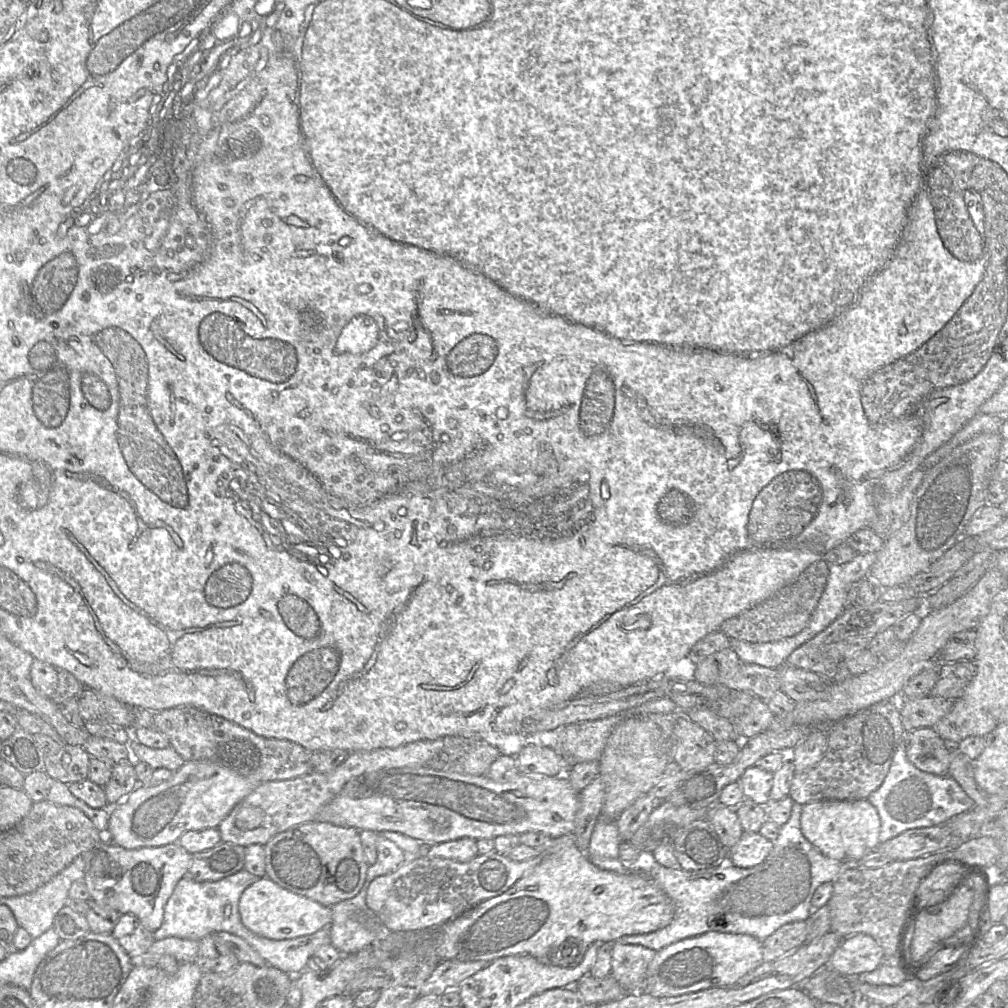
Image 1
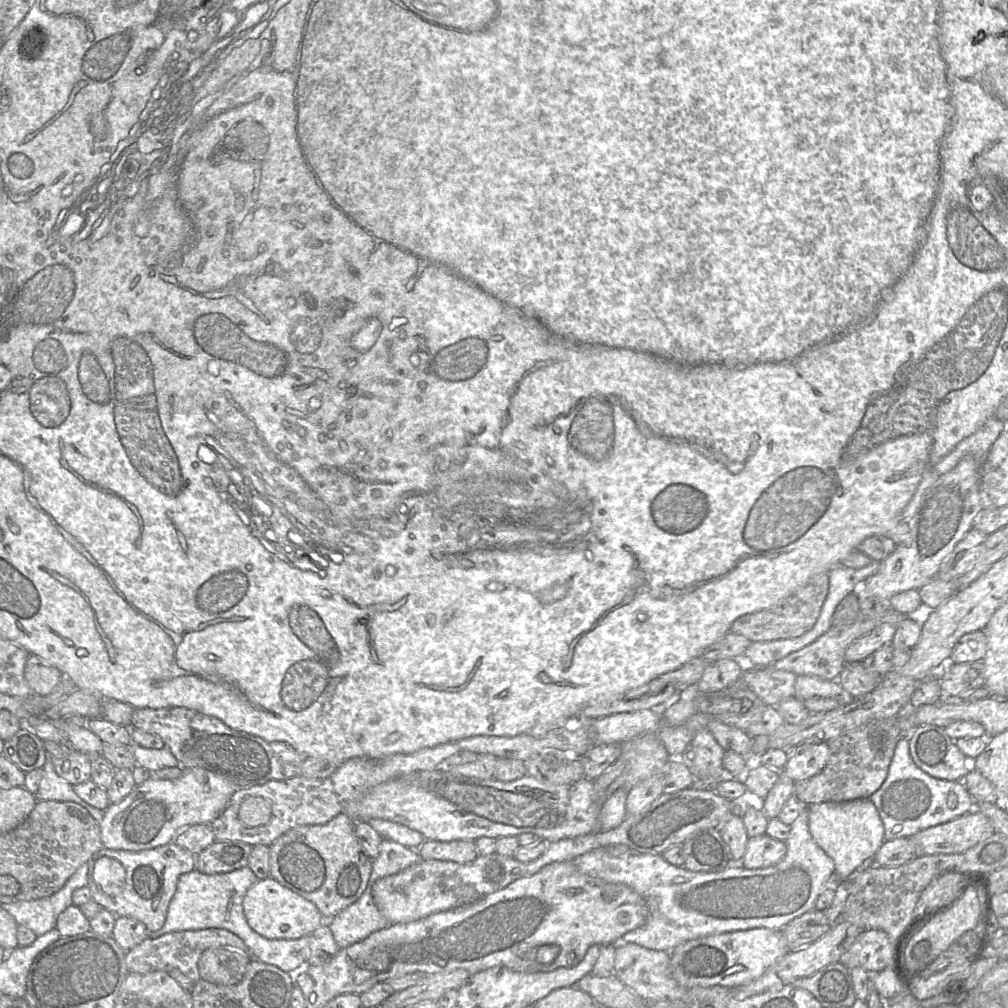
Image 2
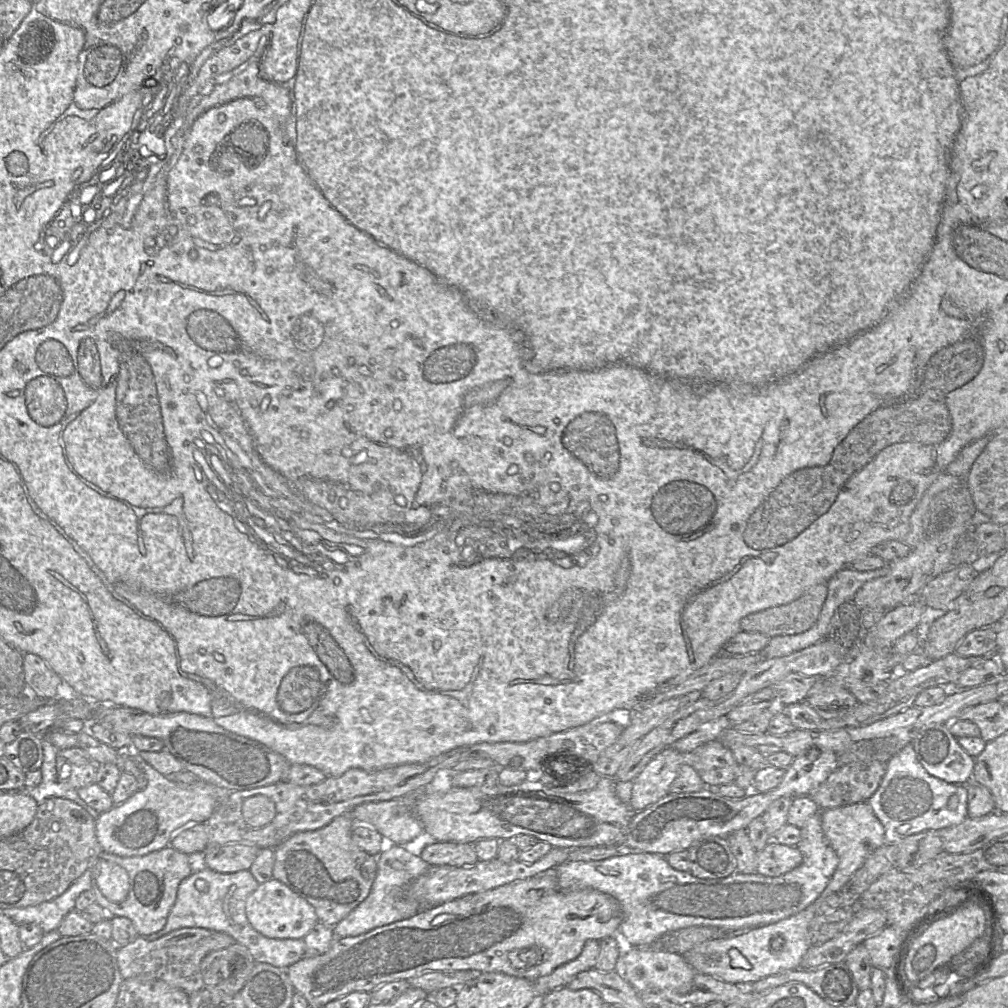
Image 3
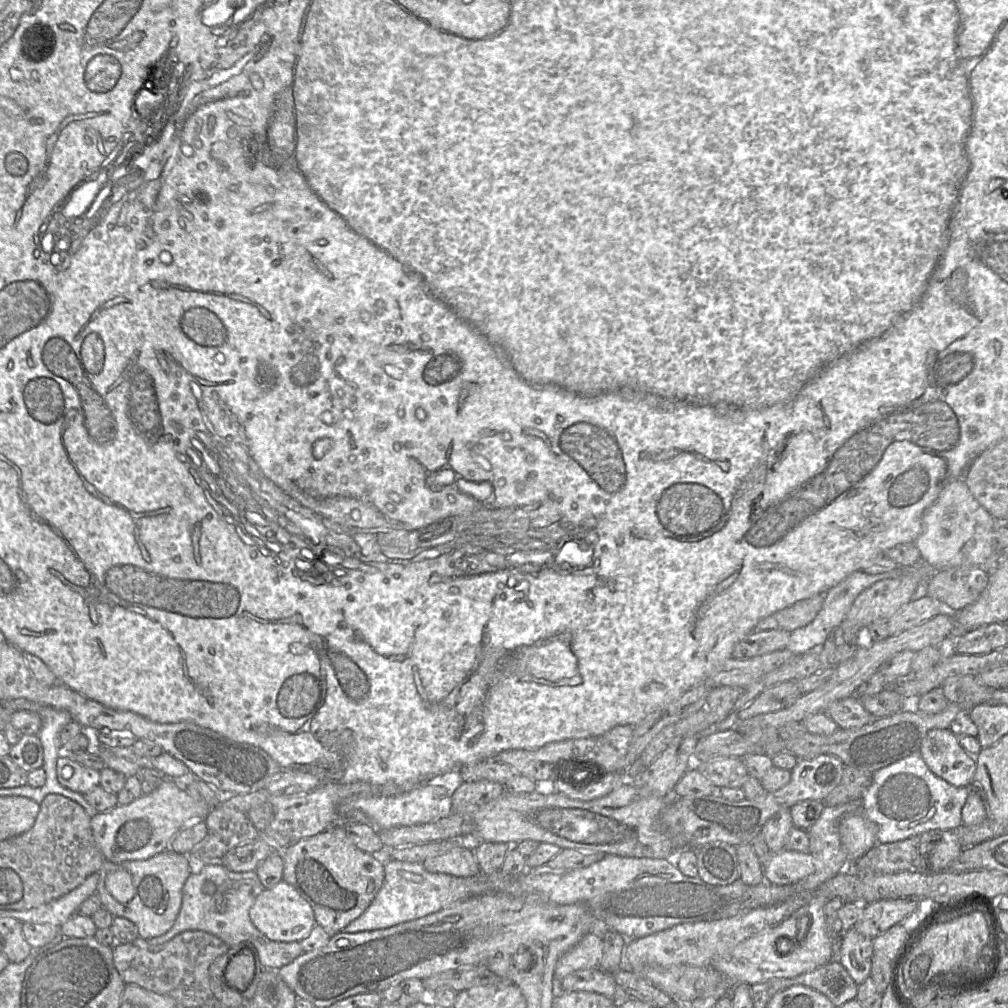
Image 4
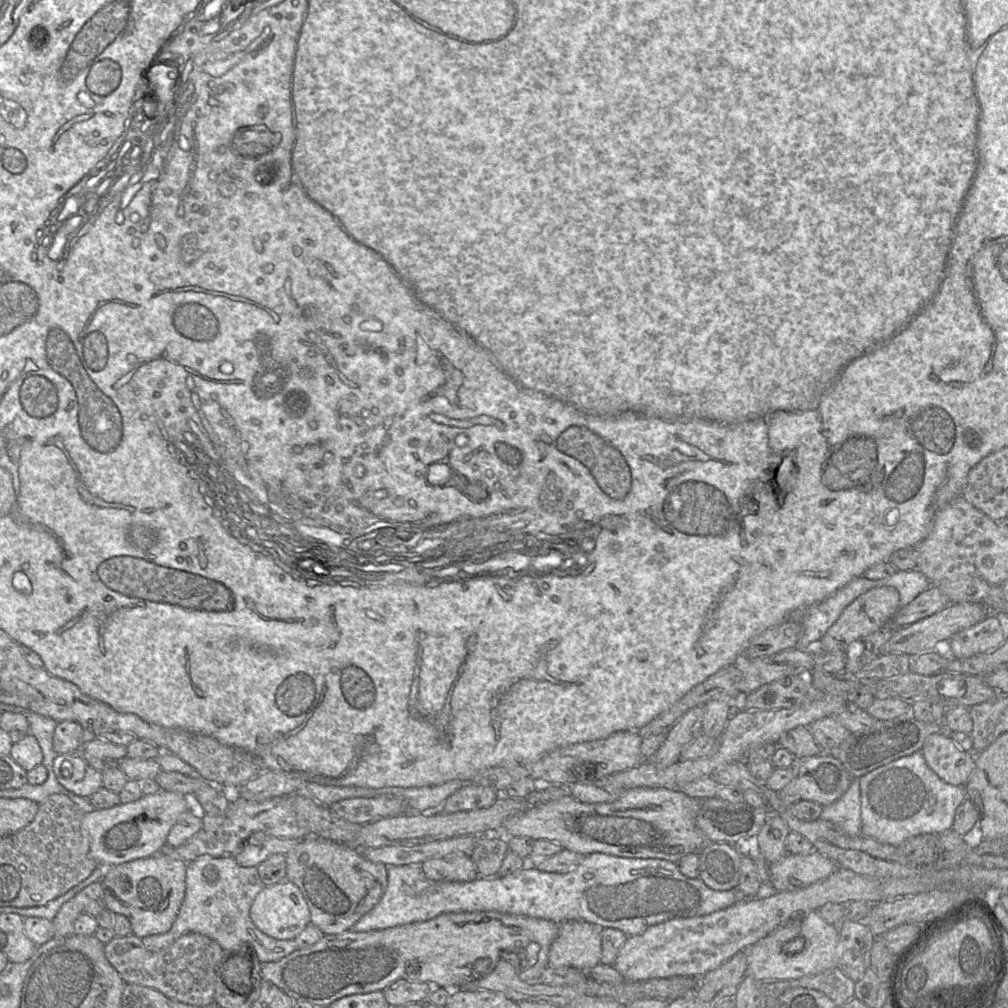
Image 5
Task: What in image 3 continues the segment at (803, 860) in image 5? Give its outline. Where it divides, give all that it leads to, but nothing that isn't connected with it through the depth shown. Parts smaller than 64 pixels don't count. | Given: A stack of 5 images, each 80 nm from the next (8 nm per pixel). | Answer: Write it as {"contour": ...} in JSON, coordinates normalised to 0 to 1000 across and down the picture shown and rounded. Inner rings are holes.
{"contour":[[[764,833],[759,841],[751,844],[751,866],[757,869],[772,870],[792,860],[797,853],[796,846]]]}

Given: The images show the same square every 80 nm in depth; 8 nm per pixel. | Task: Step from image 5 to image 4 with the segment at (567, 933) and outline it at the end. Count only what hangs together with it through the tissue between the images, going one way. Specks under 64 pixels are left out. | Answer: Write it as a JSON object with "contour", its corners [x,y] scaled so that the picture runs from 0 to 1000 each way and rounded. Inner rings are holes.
{"contour":[[[583,926],[563,944],[559,946],[552,956],[551,975],[572,962],[594,959],[598,948],[598,933],[589,926]]]}

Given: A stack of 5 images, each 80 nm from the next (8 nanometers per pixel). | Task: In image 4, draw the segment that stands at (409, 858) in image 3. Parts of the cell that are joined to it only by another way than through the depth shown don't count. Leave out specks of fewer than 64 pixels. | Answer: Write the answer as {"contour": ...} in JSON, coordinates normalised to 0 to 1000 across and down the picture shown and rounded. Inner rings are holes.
{"contour":[[[385,852],[381,856],[381,864],[380,878],[371,893],[354,912],[345,917],[338,925],[366,925],[419,911],[467,890],[464,883],[465,876],[476,875],[473,871],[427,866],[422,863],[419,856],[406,856],[391,852]]]}

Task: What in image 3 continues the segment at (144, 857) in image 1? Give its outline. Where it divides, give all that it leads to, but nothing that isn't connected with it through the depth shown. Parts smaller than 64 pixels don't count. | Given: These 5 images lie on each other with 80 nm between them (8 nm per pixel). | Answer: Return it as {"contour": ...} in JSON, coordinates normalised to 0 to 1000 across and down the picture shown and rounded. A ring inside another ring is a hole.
{"contour":[[[170,838],[142,849],[120,850],[101,844],[89,864],[89,883],[94,889],[94,896],[102,900],[108,909],[128,911],[137,927],[142,930],[155,926],[164,919],[174,896],[178,877],[190,867],[188,848],[176,844]]]}

